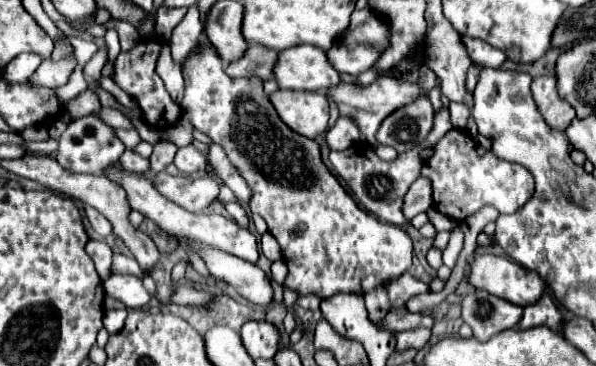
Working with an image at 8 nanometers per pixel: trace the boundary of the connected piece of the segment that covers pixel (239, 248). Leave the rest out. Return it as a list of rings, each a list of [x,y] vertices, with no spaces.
[[[119,161],[103,167],[103,175],[121,185],[127,193],[127,201],[129,201],[129,207],[143,213],[147,219],[151,219],[153,223],[157,223],[159,227],[163,227],[167,233],[173,233],[173,235],[187,235],[187,237],[193,237],[193,239],[199,239],[203,243],[211,243],[211,247],[219,247],[223,251],[231,251],[231,255],[235,257],[241,257],[249,263],[257,263],[259,259],[259,249],[257,249],[257,241],[255,241],[255,235],[249,231],[249,229],[243,229],[239,227],[233,219],[227,219],[223,215],[205,215],[205,213],[189,213],[189,211],[183,211],[183,207],[177,207],[175,203],[171,203],[169,199],[165,199],[157,189],[155,185],[151,183],[151,179],[145,179],[137,173],[131,173],[131,171],[125,171],[121,167]]]

